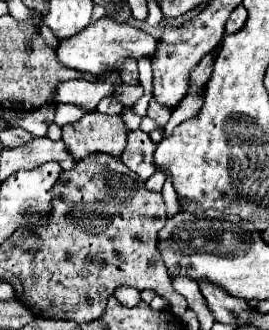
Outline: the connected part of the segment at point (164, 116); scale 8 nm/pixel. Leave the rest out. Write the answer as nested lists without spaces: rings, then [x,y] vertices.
[[[151,99],[149,109],[147,109],[147,117],[151,117],[159,127],[165,127],[165,123],[169,121],[169,115],[171,115],[171,111],[169,111],[169,109],[161,107],[157,101],[153,101],[153,99]]]

